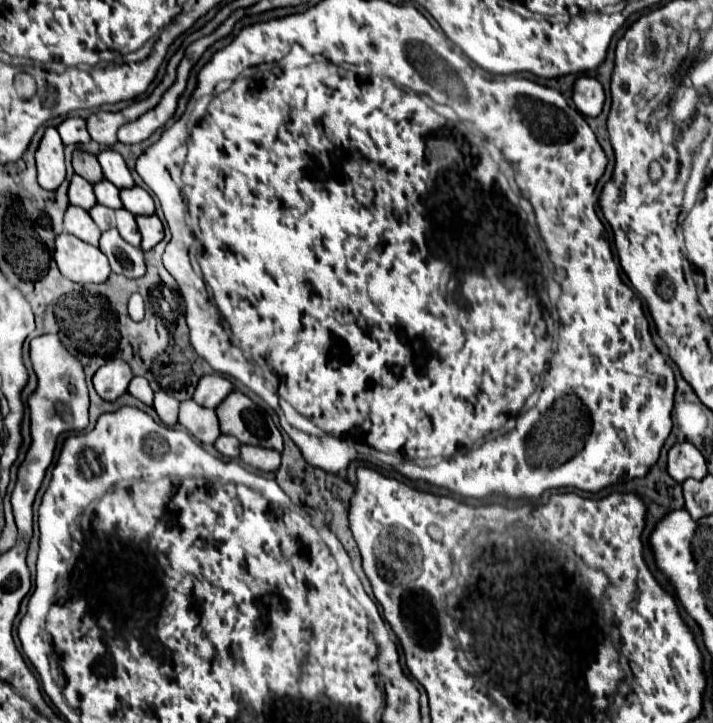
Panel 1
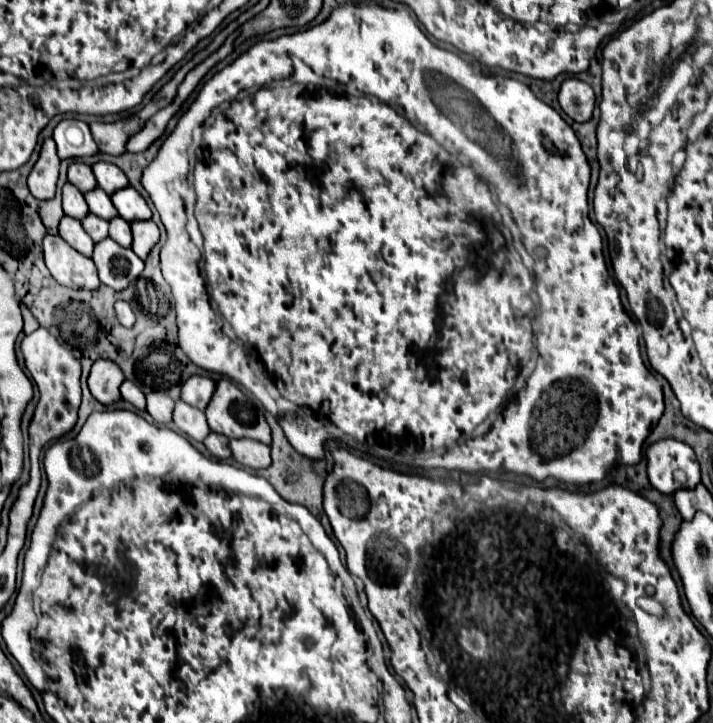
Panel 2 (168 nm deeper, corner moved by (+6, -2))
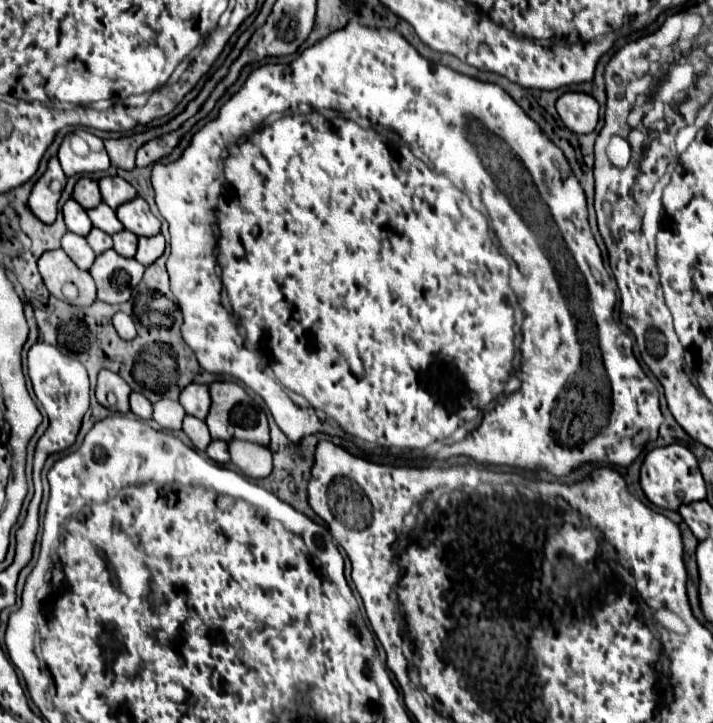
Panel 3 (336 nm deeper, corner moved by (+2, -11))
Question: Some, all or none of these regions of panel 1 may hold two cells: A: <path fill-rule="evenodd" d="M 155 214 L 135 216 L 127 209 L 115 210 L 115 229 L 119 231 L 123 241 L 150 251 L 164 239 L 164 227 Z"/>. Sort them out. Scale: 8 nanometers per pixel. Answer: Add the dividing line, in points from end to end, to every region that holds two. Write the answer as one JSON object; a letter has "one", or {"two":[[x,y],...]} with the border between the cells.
{"A":{"two":[[135,216],[134,220],[140,234],[139,248]]}}

